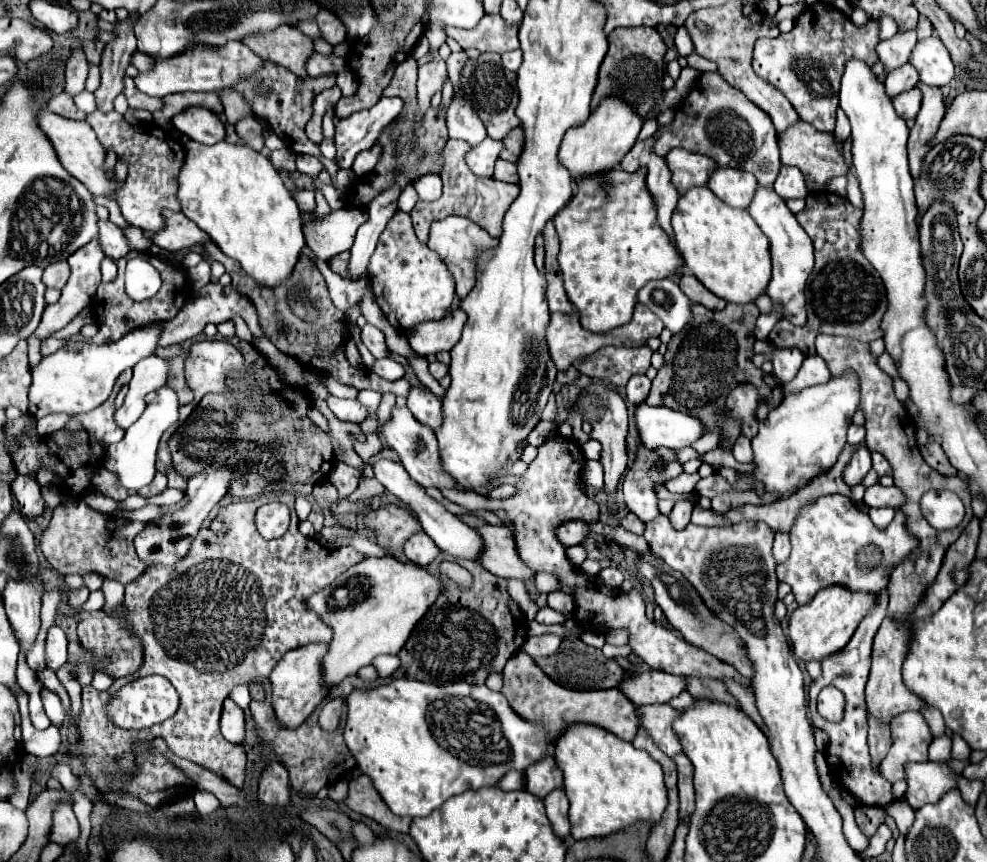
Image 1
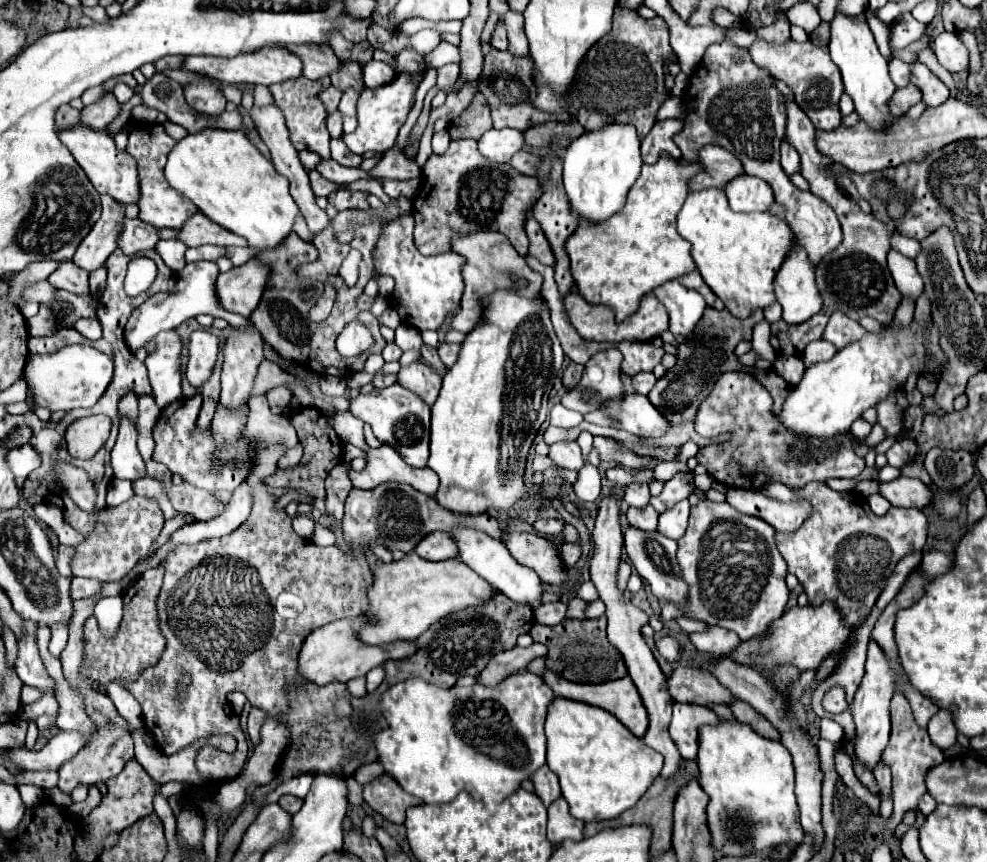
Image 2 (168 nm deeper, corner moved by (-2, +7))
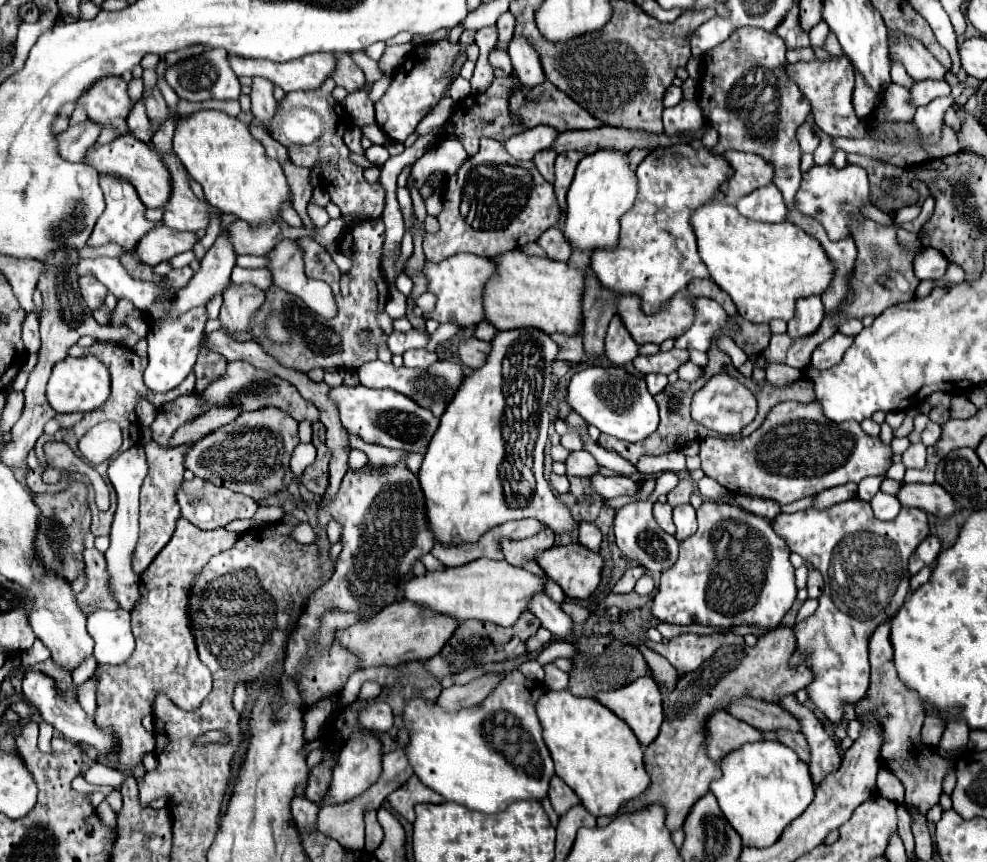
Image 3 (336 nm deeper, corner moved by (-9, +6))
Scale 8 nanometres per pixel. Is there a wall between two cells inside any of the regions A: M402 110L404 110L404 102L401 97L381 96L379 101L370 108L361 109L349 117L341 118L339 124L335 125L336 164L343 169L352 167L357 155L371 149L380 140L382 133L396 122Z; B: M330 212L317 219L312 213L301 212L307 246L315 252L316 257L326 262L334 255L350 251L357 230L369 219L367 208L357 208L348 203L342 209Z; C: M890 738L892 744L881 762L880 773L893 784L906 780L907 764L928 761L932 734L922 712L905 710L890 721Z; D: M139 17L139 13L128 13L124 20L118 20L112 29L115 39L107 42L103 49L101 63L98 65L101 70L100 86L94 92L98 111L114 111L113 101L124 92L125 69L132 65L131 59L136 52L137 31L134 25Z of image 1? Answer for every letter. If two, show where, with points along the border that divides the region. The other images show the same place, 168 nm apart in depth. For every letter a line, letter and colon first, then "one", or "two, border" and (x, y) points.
A: one
B: one
C: one
D: one

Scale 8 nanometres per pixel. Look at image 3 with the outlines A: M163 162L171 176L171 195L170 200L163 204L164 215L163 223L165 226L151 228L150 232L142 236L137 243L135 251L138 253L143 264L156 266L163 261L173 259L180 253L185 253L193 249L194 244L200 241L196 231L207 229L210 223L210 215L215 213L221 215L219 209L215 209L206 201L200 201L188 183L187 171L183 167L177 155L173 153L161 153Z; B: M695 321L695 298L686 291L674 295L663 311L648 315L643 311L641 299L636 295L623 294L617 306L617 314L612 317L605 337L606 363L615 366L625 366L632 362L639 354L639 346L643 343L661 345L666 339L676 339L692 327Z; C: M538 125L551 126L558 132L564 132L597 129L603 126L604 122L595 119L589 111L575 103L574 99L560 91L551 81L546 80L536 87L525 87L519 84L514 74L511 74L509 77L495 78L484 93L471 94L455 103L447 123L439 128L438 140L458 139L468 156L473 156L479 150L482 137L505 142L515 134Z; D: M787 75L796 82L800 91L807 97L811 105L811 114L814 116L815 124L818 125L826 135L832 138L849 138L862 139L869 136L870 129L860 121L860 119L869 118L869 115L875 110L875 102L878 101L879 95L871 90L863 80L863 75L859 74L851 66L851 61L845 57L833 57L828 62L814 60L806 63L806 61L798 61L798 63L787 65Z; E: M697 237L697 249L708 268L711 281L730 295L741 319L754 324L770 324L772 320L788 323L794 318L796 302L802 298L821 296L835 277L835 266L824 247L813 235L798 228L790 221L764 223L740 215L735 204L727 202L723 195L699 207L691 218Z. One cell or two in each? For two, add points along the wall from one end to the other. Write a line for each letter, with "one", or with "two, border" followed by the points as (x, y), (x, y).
A: two, border (165, 226), (175, 230), (194, 232)
B: two, border (618, 313), (622, 324), (639, 345)
C: two, border (519, 84), (508, 98), (509, 109), (527, 127)
D: two, border (855, 70), (853, 72), (854, 85), (851, 102), (855, 113), (860, 118)
E: one

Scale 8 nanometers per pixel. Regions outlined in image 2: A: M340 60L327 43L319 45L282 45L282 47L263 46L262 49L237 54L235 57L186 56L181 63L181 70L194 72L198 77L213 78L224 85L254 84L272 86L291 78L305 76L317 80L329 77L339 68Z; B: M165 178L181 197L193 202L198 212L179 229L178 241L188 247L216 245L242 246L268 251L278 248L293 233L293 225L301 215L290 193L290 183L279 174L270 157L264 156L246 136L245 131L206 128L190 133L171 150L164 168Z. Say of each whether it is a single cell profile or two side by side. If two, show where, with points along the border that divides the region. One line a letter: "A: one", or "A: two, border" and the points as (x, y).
A: two, border (281, 47), (288, 49), (300, 60), (302, 75)
B: two, border (198, 212), (200, 211), (225, 229), (241, 236), (248, 246)

